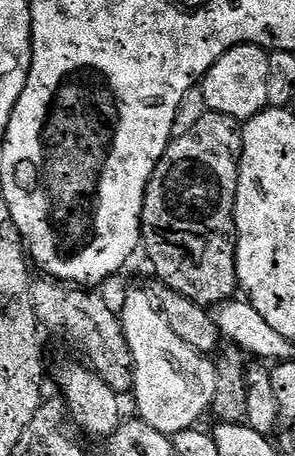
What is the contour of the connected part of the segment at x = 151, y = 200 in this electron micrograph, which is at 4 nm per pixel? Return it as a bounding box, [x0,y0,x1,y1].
[143,111,241,307]

